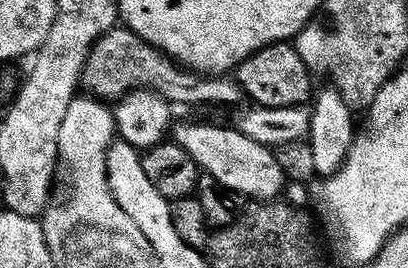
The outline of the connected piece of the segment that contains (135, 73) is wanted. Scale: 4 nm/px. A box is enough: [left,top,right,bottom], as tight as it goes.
[79,26,245,106]

